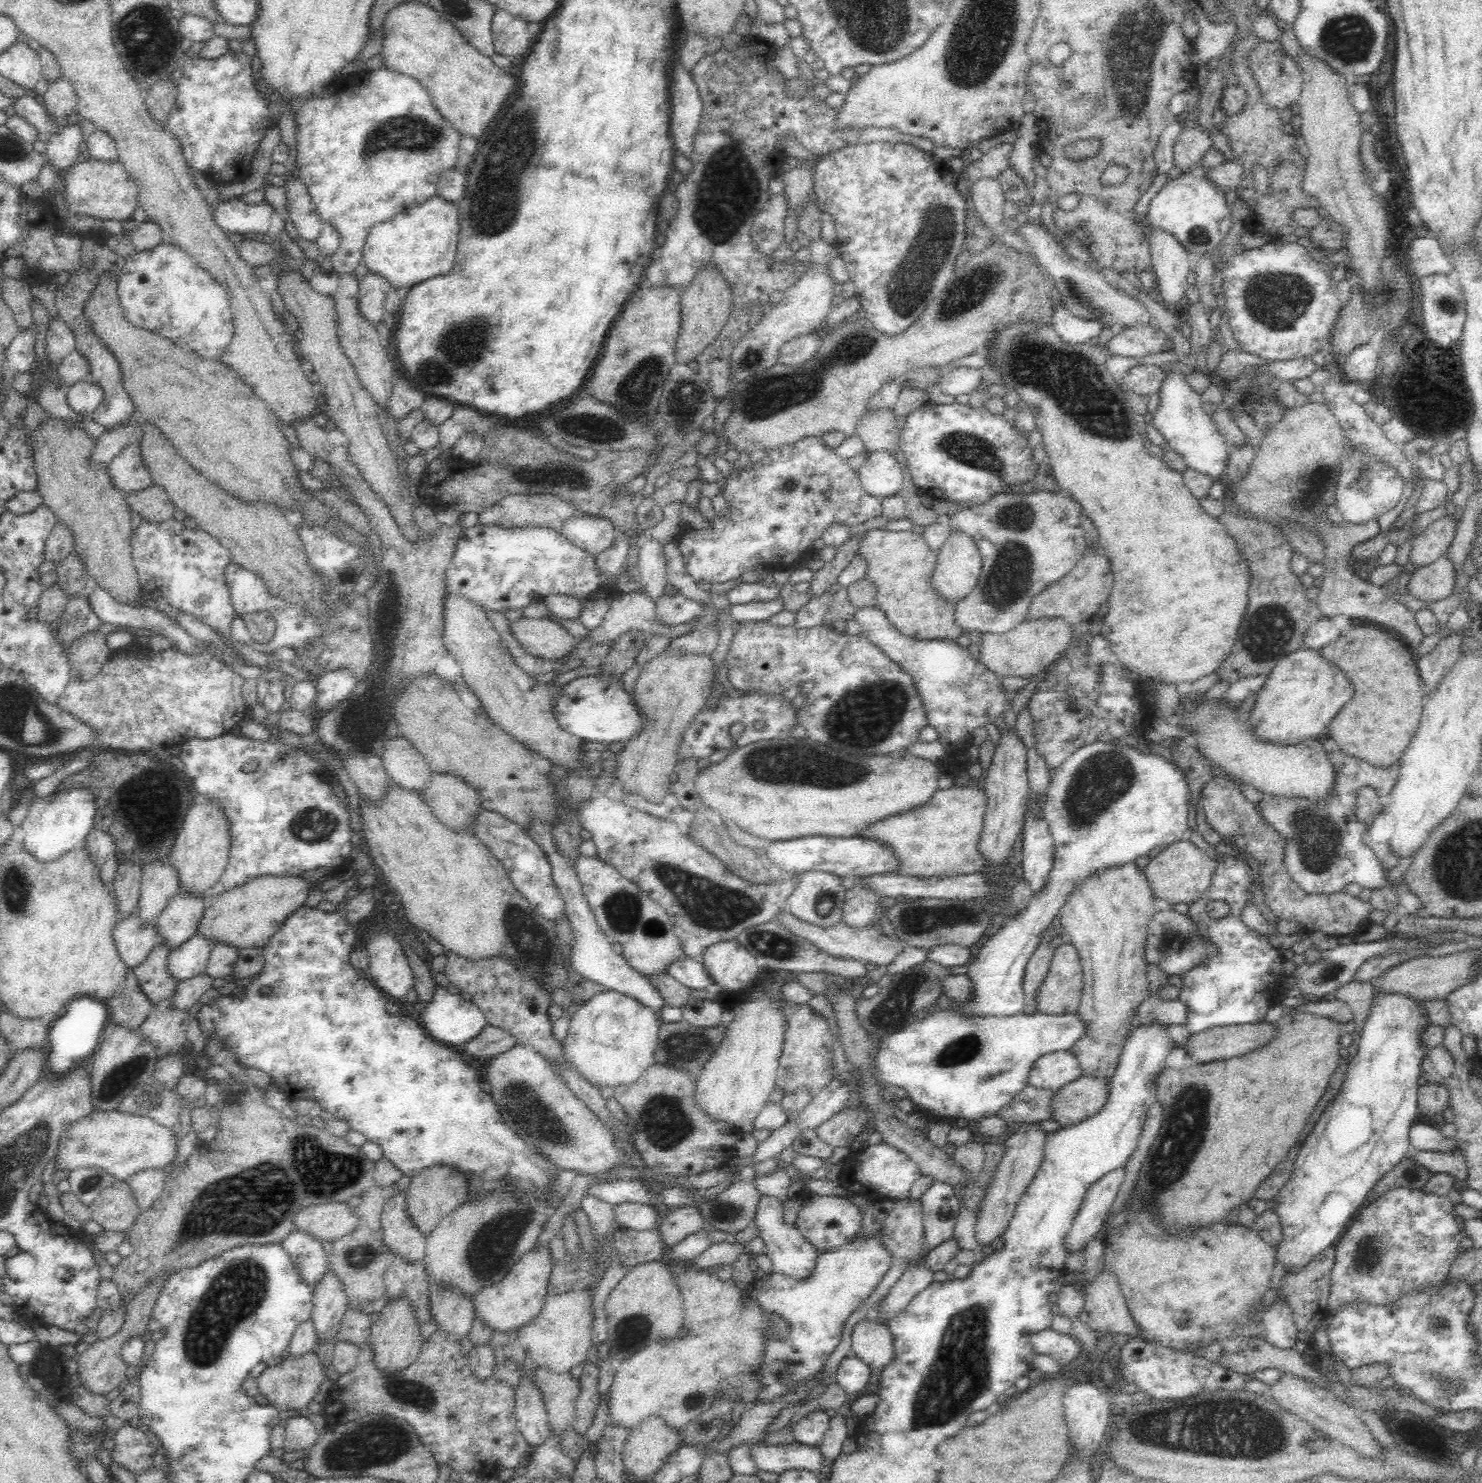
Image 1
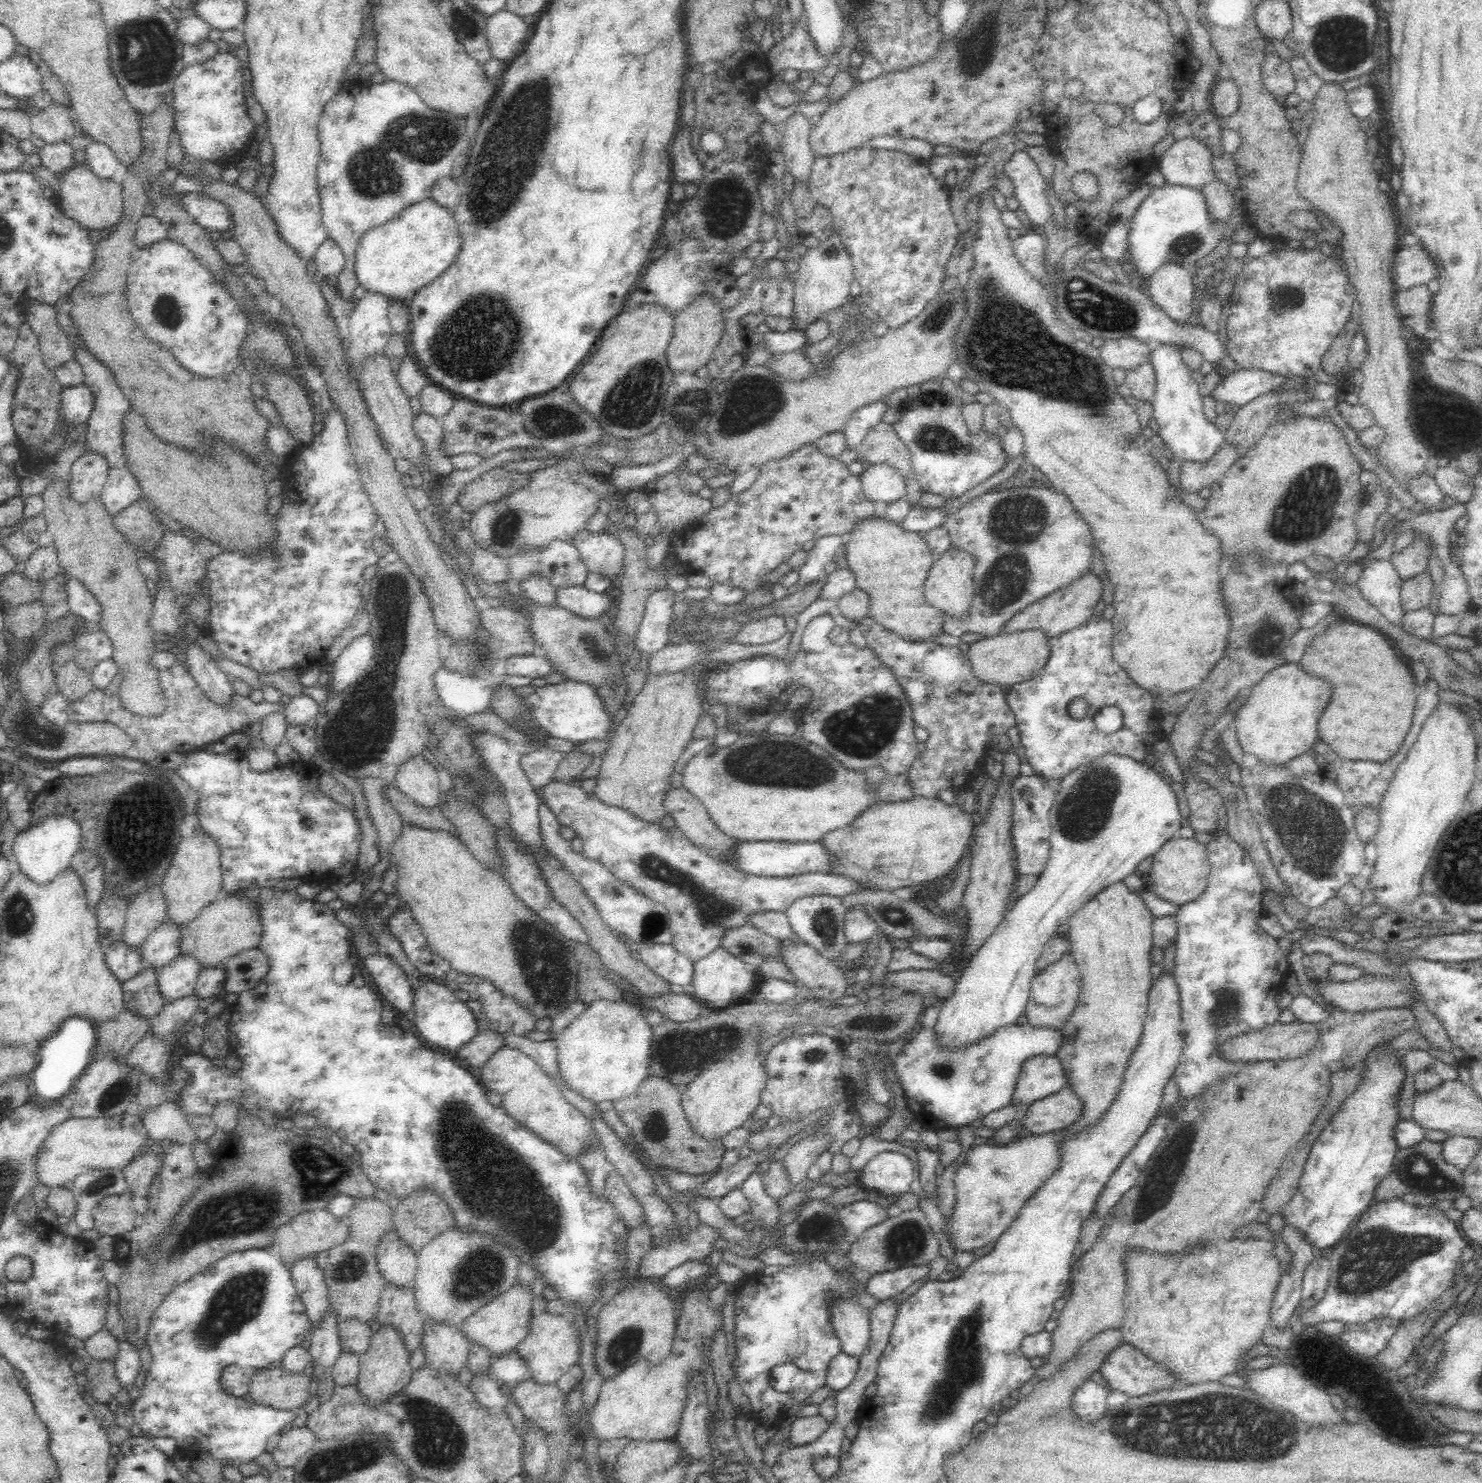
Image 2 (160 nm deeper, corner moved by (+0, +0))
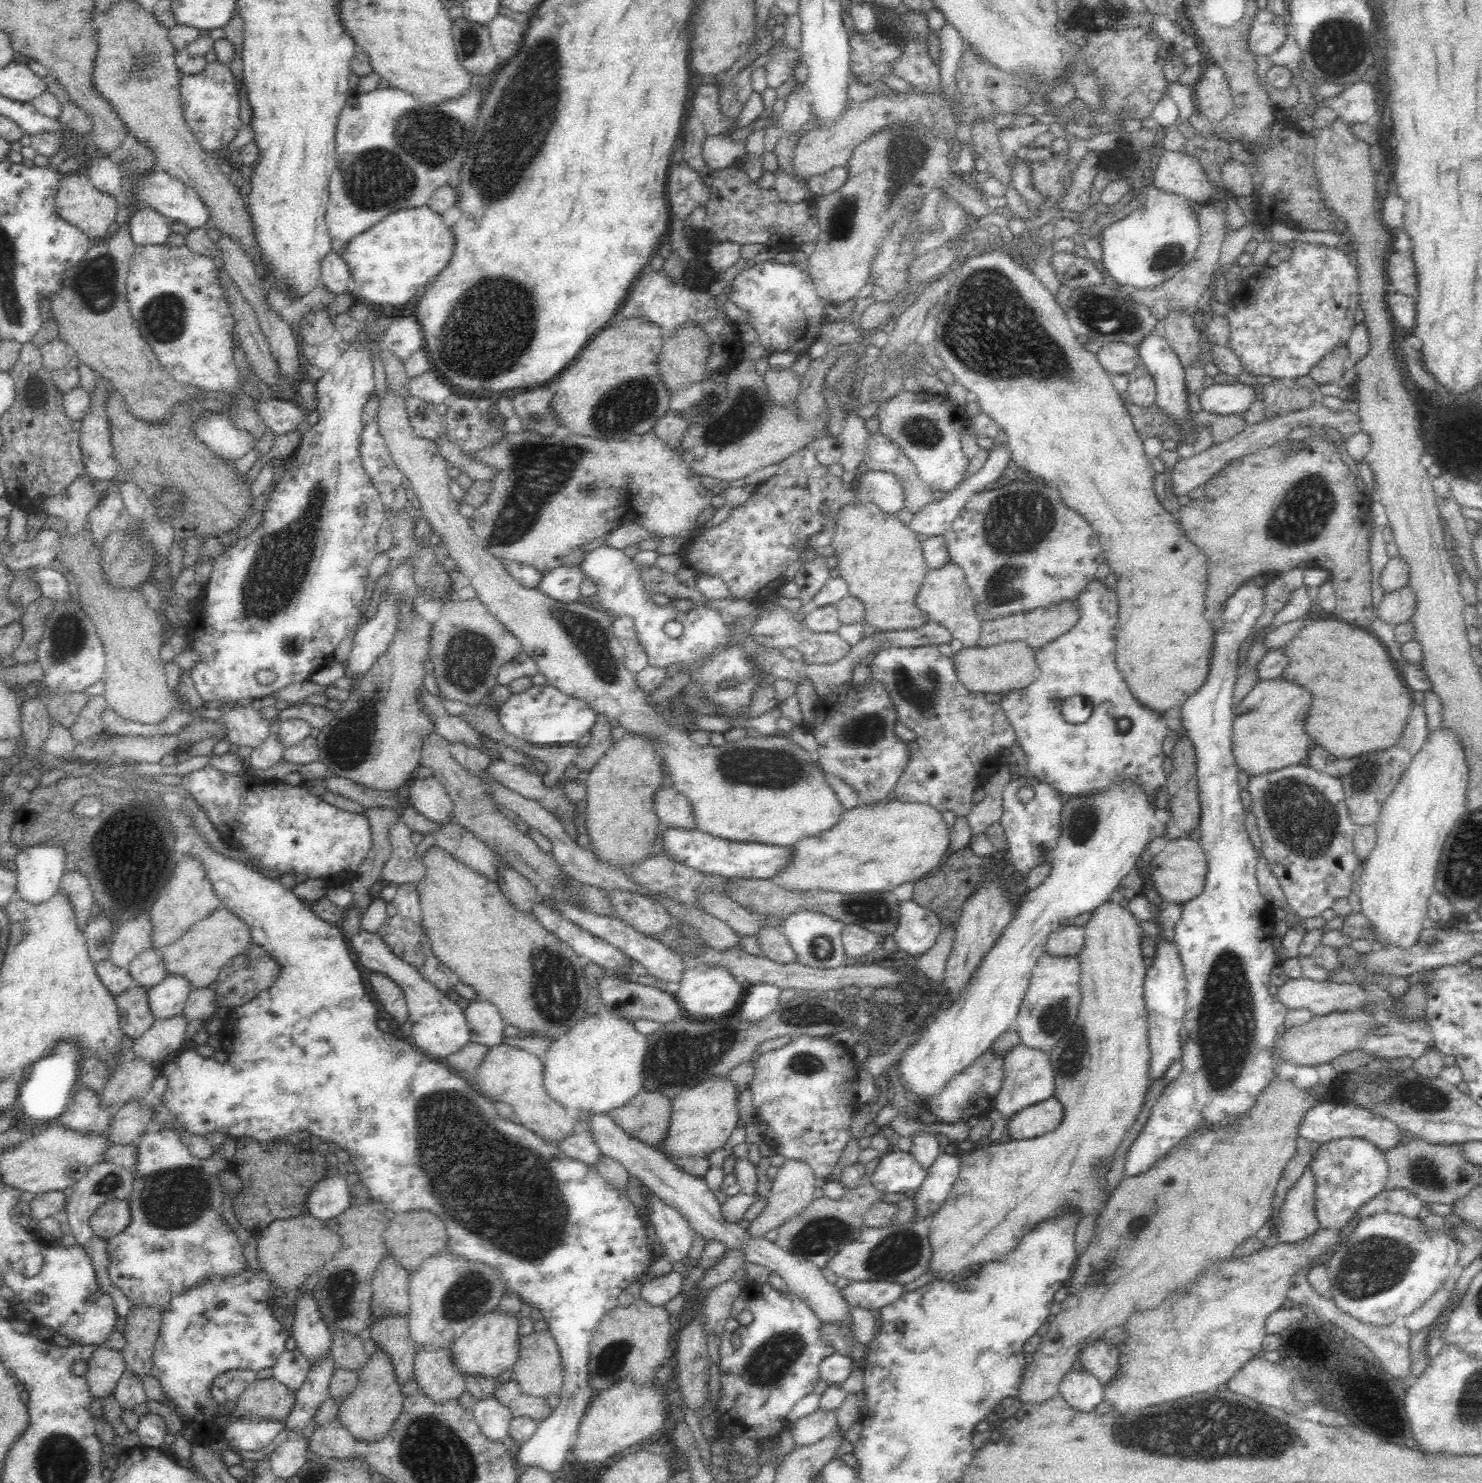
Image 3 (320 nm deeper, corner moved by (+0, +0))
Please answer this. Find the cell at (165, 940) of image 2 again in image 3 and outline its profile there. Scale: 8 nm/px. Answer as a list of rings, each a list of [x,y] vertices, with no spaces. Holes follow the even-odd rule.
[[[148,947],[140,952],[128,966],[128,973],[135,980],[135,987],[150,990],[160,984],[166,975],[159,949]]]

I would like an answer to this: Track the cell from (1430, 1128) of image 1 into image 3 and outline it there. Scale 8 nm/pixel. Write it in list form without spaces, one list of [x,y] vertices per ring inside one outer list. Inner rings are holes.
[[[1323,1101],[1310,1108],[1302,1117],[1302,1122],[1298,1126],[1298,1137],[1321,1144],[1329,1140],[1341,1139],[1344,1137],[1360,1138],[1374,1144],[1380,1150],[1386,1151],[1394,1148],[1408,1138],[1404,1132],[1398,1129],[1392,1121],[1374,1113],[1359,1108],[1358,1106],[1344,1106],[1334,1101]]]

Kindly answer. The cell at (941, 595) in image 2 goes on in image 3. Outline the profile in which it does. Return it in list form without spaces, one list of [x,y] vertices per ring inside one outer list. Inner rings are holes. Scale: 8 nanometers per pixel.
[[[946,564],[929,570],[916,596],[915,605],[934,623],[940,624],[950,634],[950,639],[960,640],[964,647],[976,647],[981,632],[981,621],[975,612],[975,600],[966,583],[962,567]]]

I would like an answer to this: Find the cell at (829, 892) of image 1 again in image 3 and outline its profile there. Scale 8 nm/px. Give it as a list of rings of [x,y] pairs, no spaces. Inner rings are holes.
[[[799,910],[781,920],[781,927],[790,943],[792,952],[796,953],[797,963],[814,969],[839,968],[847,964],[841,932],[844,923],[818,911]]]

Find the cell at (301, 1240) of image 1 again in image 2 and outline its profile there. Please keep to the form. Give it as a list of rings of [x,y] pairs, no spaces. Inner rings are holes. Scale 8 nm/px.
[[[312,1257],[294,1262],[294,1264],[290,1266],[290,1271],[295,1289],[298,1291],[300,1301],[302,1301],[302,1306],[306,1307],[306,1315],[308,1315],[310,1330],[312,1330],[318,1323],[321,1323],[325,1319],[326,1313],[329,1310],[323,1271],[318,1269],[318,1266]]]

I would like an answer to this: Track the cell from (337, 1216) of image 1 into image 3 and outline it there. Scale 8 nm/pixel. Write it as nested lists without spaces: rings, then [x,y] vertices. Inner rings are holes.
[[[306,1214],[274,1221],[257,1231],[255,1239],[260,1269],[266,1271],[274,1287],[290,1294],[296,1292],[308,1276],[318,1273],[341,1247],[338,1233],[330,1231],[325,1221]]]

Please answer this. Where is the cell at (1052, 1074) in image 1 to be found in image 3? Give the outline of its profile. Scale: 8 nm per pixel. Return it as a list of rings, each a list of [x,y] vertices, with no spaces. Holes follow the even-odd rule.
[[[1019,1043],[1002,1057],[1002,1086],[994,1100],[994,1107],[1002,1113],[1004,1120],[1017,1114],[1024,1108],[1033,1106],[1038,1102],[1047,1100],[1054,1095],[1054,1073],[1050,1064],[1049,1054]]]

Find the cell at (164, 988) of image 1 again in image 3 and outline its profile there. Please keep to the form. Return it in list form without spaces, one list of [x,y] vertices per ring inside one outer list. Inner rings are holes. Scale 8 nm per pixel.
[[[133,987],[116,996],[119,1026],[124,1036],[136,1039],[147,1032],[155,1022],[155,1016],[148,1009],[147,990]]]

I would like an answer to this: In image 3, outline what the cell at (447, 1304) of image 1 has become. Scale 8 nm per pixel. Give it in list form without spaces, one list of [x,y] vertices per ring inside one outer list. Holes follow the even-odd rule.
[[[417,1347],[412,1376],[416,1379],[417,1389],[422,1389],[422,1393],[428,1395],[438,1405],[458,1403],[460,1395],[465,1392],[465,1378],[452,1363],[450,1347],[435,1349]]]

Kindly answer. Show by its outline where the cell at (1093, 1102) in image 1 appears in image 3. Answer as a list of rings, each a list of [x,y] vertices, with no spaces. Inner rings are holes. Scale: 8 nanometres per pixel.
[[[1051,1097],[1014,1114],[1004,1130],[1010,1136],[1010,1140],[1036,1139],[1052,1132],[1062,1122],[1062,1117],[1062,1104]]]

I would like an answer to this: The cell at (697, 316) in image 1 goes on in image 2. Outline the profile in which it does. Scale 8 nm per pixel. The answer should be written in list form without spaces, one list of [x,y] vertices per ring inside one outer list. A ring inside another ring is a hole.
[[[700,295],[683,311],[673,317],[673,335],[666,349],[666,360],[672,374],[677,372],[694,373],[710,360],[720,336],[724,330],[724,321],[720,315],[720,305],[712,295]]]

